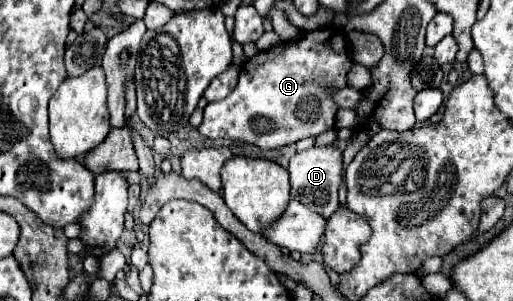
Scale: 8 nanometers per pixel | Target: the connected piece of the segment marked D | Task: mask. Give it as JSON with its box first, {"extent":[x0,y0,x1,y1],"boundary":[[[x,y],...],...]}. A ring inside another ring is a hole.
{"extent":[287,146,343,216],"boundary":[[[313,146],[309,150],[295,152],[287,170],[291,176],[291,196],[319,212],[319,216],[333,216],[333,212],[339,208],[337,192],[343,178],[343,152],[335,146]]]}

